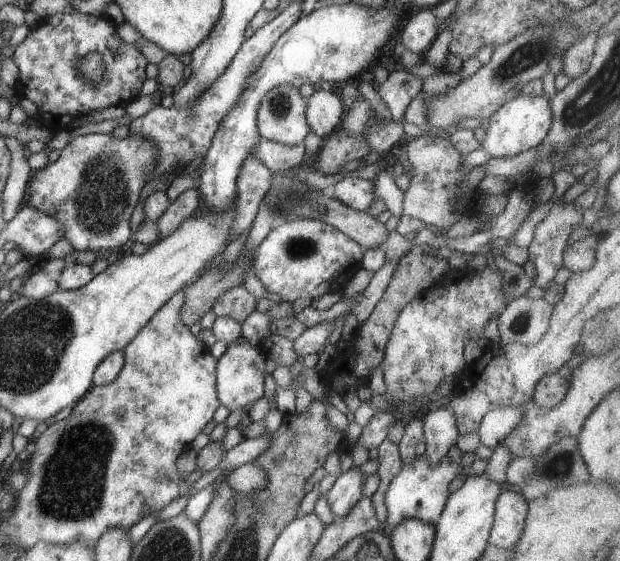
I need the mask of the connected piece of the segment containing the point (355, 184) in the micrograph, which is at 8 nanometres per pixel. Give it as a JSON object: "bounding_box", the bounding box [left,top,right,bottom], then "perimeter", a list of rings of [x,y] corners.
{"bounding_box":[330,177,377,211],"perimeter":[[[345,177],[333,185],[330,194],[352,209],[366,211],[377,199],[374,195],[374,182],[372,179],[360,177]]]}

